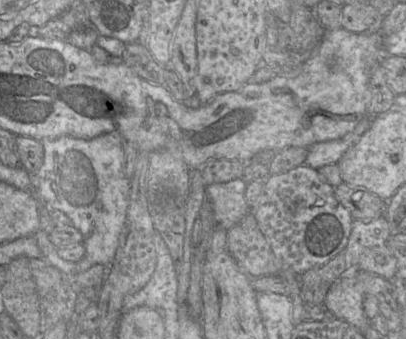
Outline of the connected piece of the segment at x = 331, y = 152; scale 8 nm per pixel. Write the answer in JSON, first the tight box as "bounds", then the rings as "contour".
{"bounds":[306,116,372,169],"contour":[[[365,116],[351,132],[342,138],[321,142],[309,147],[306,164],[315,169],[338,164],[347,150],[367,131],[371,119],[372,117]]]}

